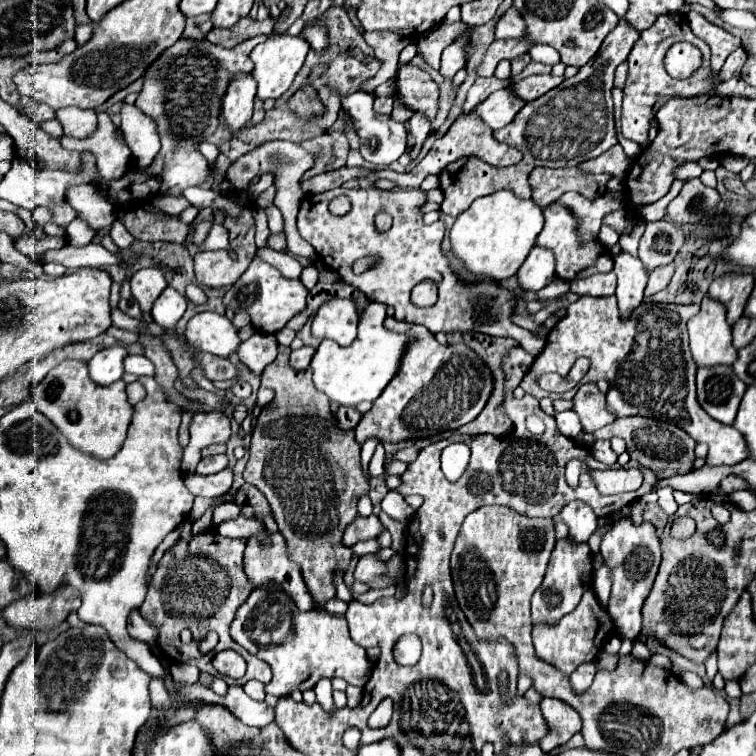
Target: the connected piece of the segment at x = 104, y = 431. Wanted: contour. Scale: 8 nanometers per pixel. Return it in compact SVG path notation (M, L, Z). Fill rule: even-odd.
M78 360L58 364L44 380L34 384L32 400L36 408L66 436L72 448L98 460L108 460L122 448L134 416L134 408L126 400L126 384L122 380L108 388L92 384L86 364Z

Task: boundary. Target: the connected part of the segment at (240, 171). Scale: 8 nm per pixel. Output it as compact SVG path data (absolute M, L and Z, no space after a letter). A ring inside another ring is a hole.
M272 140L272 142L266 142L266 144L258 146L258 148L254 148L248 154L240 156L236 162L232 162L232 166L226 172L228 182L232 182L238 190L246 188L252 178L258 178L262 174L274 174L274 186L276 186L276 202L274 204L280 208L280 212L284 216L284 224L286 224L284 232L286 232L286 240L288 240L288 250L294 256L308 258L310 262L318 260L318 252L306 240L302 240L302 236L298 234L298 230L296 230L296 214L298 214L298 208L300 208L300 200L304 198L304 192L300 188L300 176L314 164L314 158L316 156L306 152L300 144L286 142L286 140Z

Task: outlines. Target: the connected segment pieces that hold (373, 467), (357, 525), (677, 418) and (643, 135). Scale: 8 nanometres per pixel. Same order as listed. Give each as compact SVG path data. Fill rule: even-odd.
M378 444L372 460L370 460L370 474L372 476L382 476L384 474L384 464L386 464L386 452L384 452L384 446Z
M376 514L372 516L356 516L344 530L344 546L352 546L360 540L368 540L368 538L376 538L382 532L382 524L378 520Z
M582 296L580 300L568 306L568 314L552 328L546 338L544 350L534 360L530 372L522 380L522 388L526 394L534 398L564 398L572 400L576 388L564 394L552 394L538 386L538 378L546 372L556 372L566 376L574 366L576 358L586 356L590 360L590 370L582 378L582 382L598 382L606 380L610 384L608 390L608 410L616 418L626 416L646 416L656 418L668 424L682 428L696 442L708 444L708 466L732 466L748 458L748 450L744 438L736 428L712 420L696 400L696 364L688 352L688 334L686 322L700 310L698 304L678 306L678 304L652 304L642 302L636 312L632 312L632 320L622 322L618 316L616 298L592 298Z
M666 14L660 16L650 28L646 28L640 34L640 40L634 44L630 56L628 56L628 80L624 86L624 102L622 102L622 134L628 140L638 142L640 146L646 144L648 140L648 128L650 128L650 120L656 116L658 108L662 108L668 100L672 98L690 98L690 96L698 96L708 92L716 80L730 80L734 76L740 76L740 70L744 66L744 60L748 58L748 54L744 52L744 48L738 48L738 54L732 54L724 68L714 74L710 68L710 50L708 44L702 42L698 36L694 36L694 32L688 26L688 18L684 14ZM686 40L694 46L700 48L702 52L702 66L694 72L692 78L688 80L674 80L666 70L664 70L664 54L666 50L674 44Z

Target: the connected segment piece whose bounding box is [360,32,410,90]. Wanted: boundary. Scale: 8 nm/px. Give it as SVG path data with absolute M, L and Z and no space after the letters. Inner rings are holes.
M364 32L364 38L374 48L376 56L382 60L382 68L372 80L374 86L360 86L362 90L374 90L376 86L384 84L384 80L392 78L398 68L398 56L410 40L404 36L396 36L396 32Z

